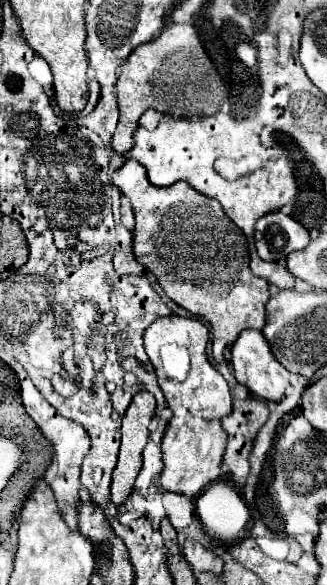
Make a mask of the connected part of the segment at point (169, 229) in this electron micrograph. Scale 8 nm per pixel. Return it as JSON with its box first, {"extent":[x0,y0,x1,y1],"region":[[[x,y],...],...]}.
{"extent":[112,159,270,361],"region":[[[128,159],[118,171],[114,171],[112,181],[130,199],[134,209],[136,259],[156,275],[162,289],[174,303],[210,323],[212,355],[216,361],[222,361],[224,347],[234,343],[244,329],[262,329],[266,323],[266,303],[270,299],[268,281],[252,275],[248,267],[250,255],[248,255],[248,245],[244,245],[244,233],[226,217],[222,205],[216,199],[210,199],[194,191],[184,181],[178,181],[168,187],[156,187],[148,181],[144,167],[134,159]]]}

